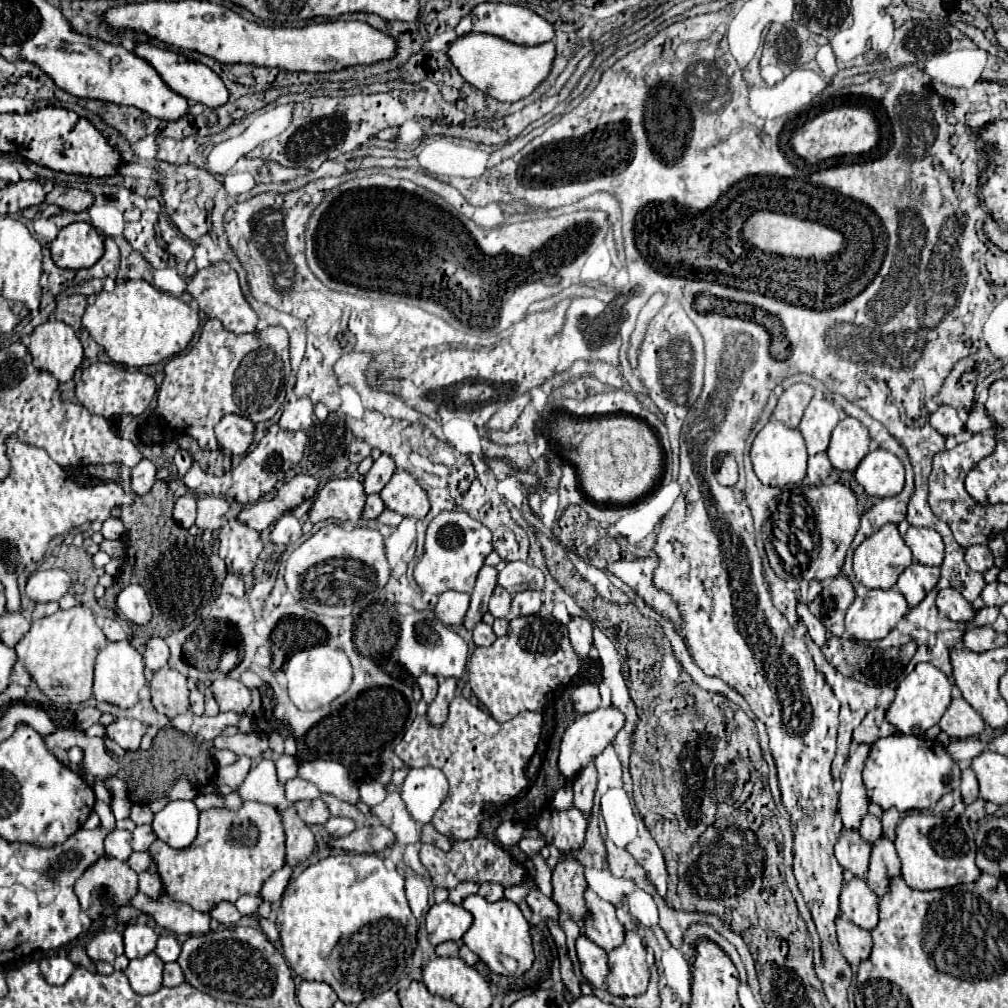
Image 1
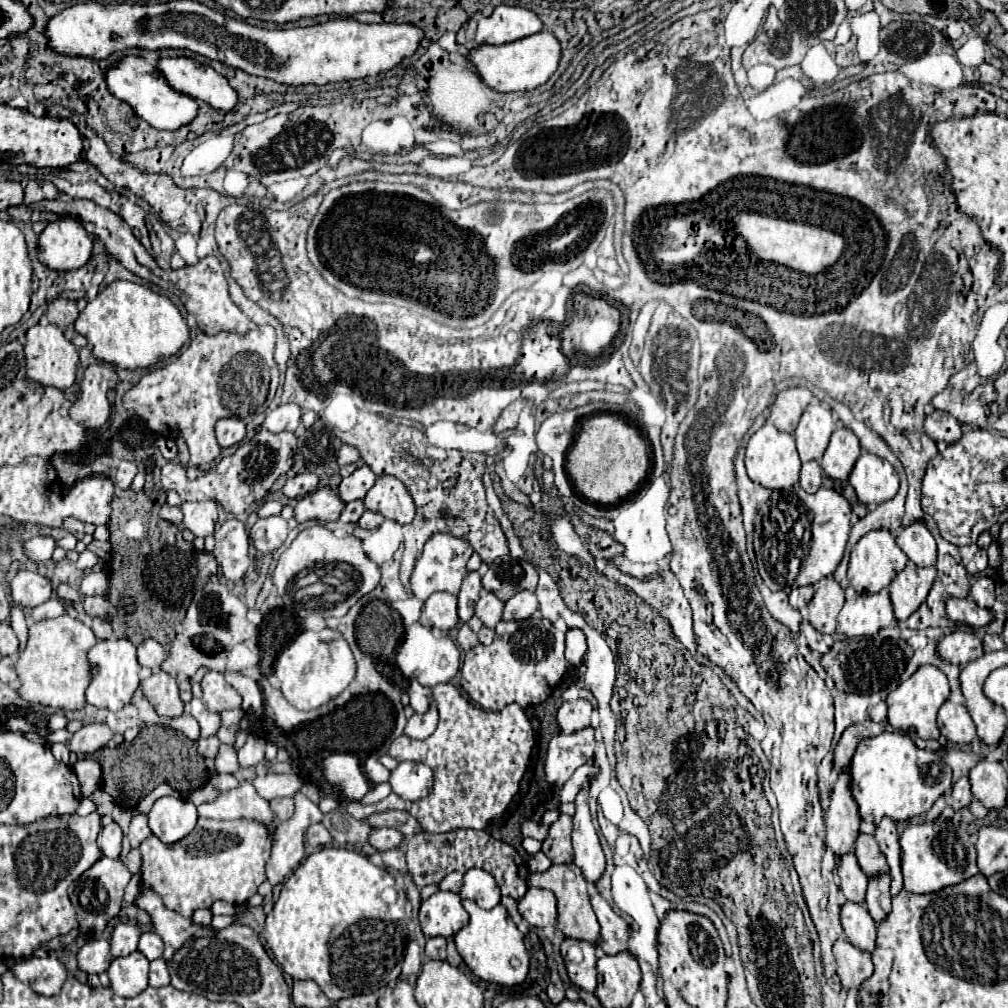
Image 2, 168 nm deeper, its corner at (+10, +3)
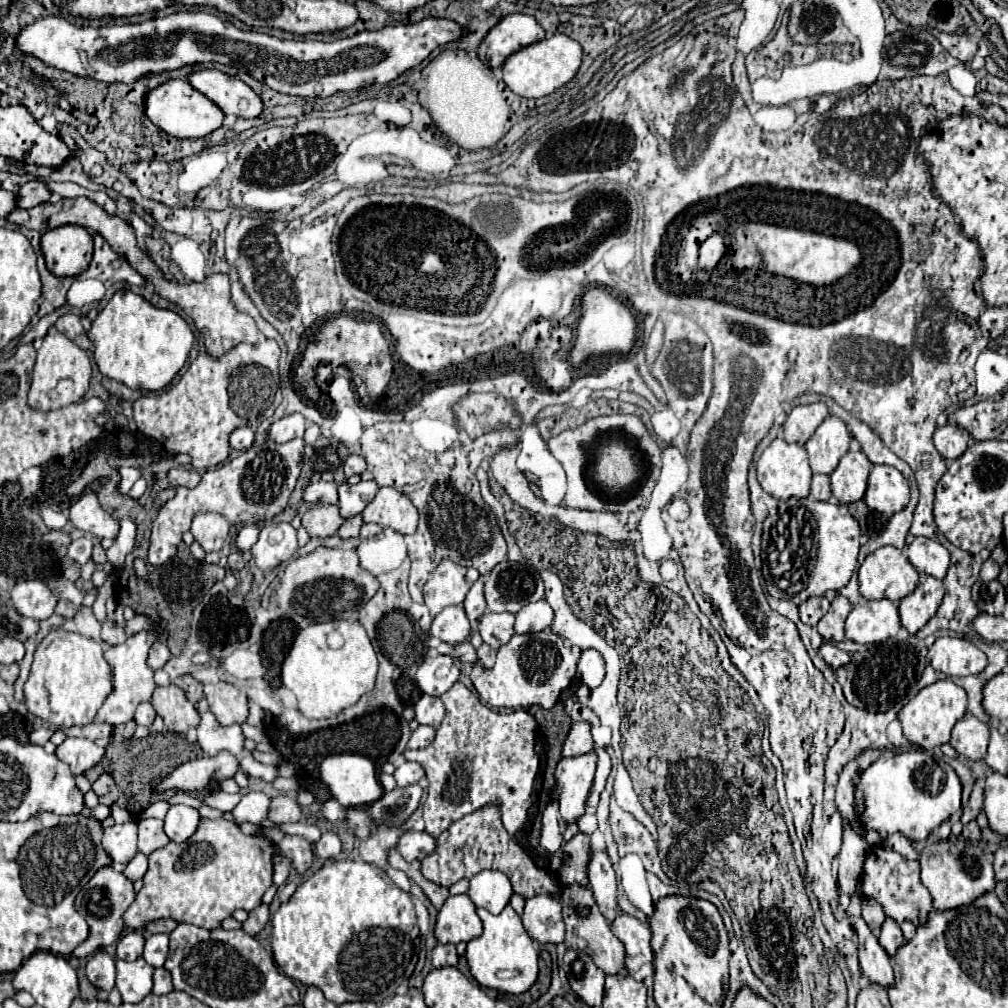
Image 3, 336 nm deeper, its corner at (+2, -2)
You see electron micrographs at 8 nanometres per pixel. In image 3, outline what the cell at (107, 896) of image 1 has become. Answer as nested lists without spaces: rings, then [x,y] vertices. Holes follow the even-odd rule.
[[[111,865],[101,867],[91,881],[79,891],[77,899],[75,899],[75,907],[77,911],[85,917],[85,921],[89,923],[89,937],[75,947],[73,957],[87,957],[93,955],[95,951],[103,949],[103,945],[111,945],[119,939],[125,923],[123,923],[123,913],[127,911],[127,907],[133,903],[135,899],[135,891],[133,891],[133,881],[129,881],[123,873],[117,873]]]

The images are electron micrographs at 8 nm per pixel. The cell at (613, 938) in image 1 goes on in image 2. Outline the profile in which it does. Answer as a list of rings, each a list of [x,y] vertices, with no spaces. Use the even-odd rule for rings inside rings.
[[[595,894],[591,898],[591,904],[601,924],[601,952],[611,956],[615,956],[617,952],[625,952],[629,940],[629,924],[625,922],[625,918],[621,918],[601,894]]]

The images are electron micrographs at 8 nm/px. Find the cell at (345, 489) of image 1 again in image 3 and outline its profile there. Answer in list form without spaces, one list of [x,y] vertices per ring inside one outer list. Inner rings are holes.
[[[315,503],[311,509],[305,511],[303,527],[311,537],[327,537],[339,531],[343,525],[343,517],[339,511],[339,505],[327,505],[327,503]]]

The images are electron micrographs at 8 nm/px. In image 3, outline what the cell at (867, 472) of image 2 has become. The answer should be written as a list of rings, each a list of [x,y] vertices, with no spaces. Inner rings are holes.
[[[873,465],[863,499],[869,509],[891,517],[909,503],[909,485],[895,467]]]

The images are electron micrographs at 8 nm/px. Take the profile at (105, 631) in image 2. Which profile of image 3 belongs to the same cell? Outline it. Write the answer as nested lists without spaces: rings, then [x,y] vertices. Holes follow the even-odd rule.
[[[109,619],[103,623],[101,637],[103,637],[103,641],[109,643],[109,645],[119,645],[119,643],[123,643],[123,641],[127,639],[125,633],[123,633],[123,627],[117,625],[117,623],[113,623],[113,621],[109,621]]]

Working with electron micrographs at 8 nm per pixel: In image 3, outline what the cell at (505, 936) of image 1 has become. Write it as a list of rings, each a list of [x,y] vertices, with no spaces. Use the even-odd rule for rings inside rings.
[[[507,905],[499,915],[491,915],[485,909],[477,909],[477,915],[483,921],[483,935],[475,937],[467,943],[467,963],[471,975],[489,989],[497,989],[503,993],[519,995],[525,993],[537,979],[537,949],[533,947],[531,937],[523,929],[521,917]],[[511,973],[511,975],[499,975]]]

